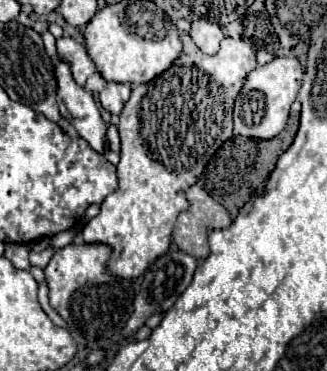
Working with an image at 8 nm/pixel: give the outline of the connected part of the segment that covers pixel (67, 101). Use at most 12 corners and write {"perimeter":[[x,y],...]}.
{"perimeter":[[55,37],[43,43],[55,59],[57,103],[63,117],[97,153],[107,151],[105,121],[91,93],[57,61]]}

